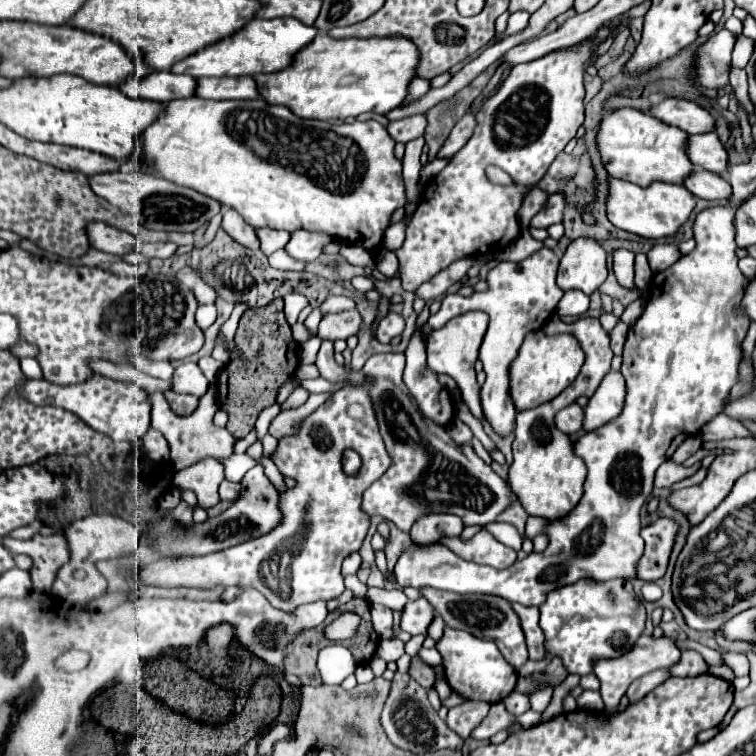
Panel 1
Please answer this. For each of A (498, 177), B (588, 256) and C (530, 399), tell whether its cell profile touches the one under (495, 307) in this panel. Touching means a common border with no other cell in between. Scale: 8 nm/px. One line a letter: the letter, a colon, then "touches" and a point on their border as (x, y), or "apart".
A: apart
B: touches (556, 274)
C: touches (509, 367)

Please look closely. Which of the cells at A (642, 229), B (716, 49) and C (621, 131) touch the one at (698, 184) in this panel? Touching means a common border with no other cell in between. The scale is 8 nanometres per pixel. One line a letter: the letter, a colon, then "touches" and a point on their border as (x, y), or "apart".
A: touches (689, 191)
B: apart
C: touches (688, 176)

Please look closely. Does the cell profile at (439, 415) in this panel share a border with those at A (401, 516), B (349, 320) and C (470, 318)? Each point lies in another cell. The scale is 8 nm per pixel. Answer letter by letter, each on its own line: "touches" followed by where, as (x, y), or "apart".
A: touches (414, 398)
B: apart
C: touches (425, 360)

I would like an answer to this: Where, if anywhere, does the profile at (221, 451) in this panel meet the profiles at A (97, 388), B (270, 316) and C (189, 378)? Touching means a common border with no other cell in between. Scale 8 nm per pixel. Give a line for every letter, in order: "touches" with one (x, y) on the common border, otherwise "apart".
A: touches (150, 410)
B: touches (218, 392)
C: touches (206, 391)

